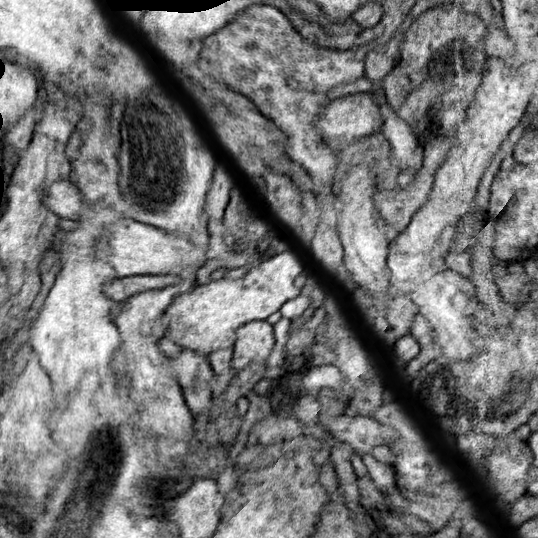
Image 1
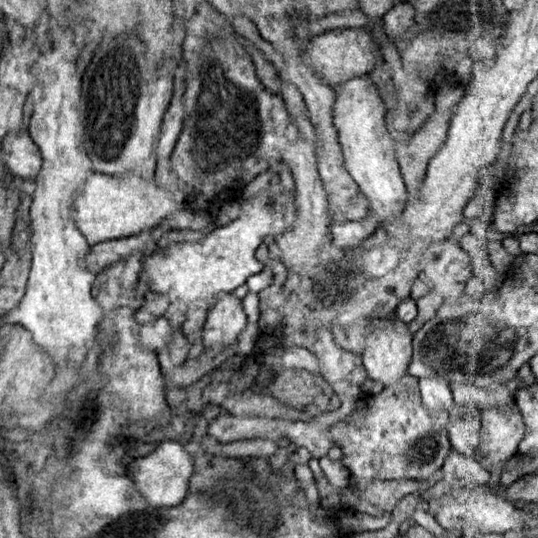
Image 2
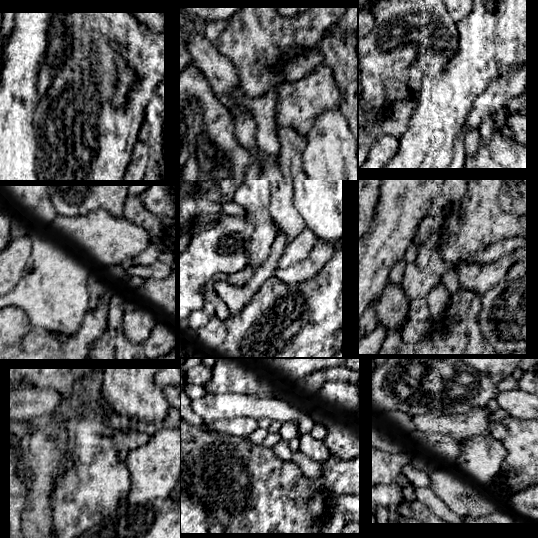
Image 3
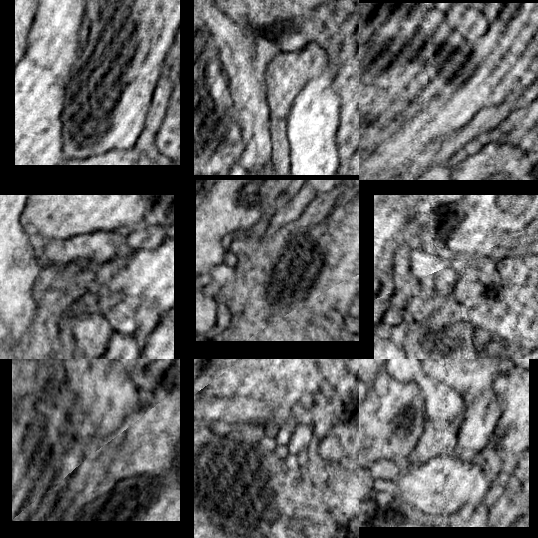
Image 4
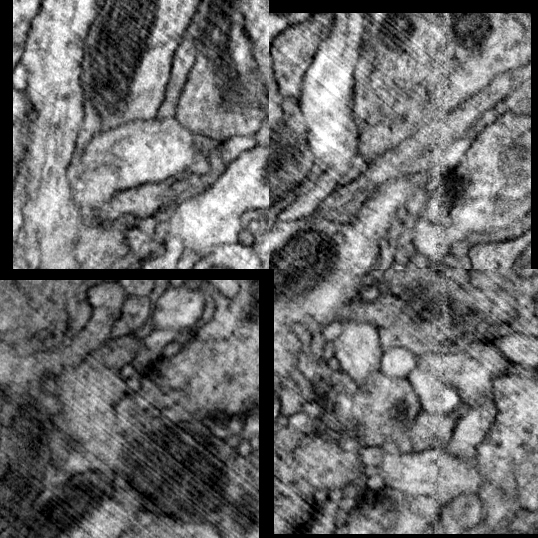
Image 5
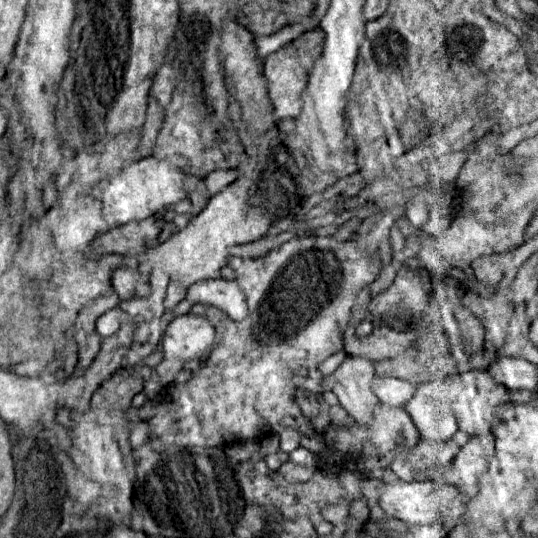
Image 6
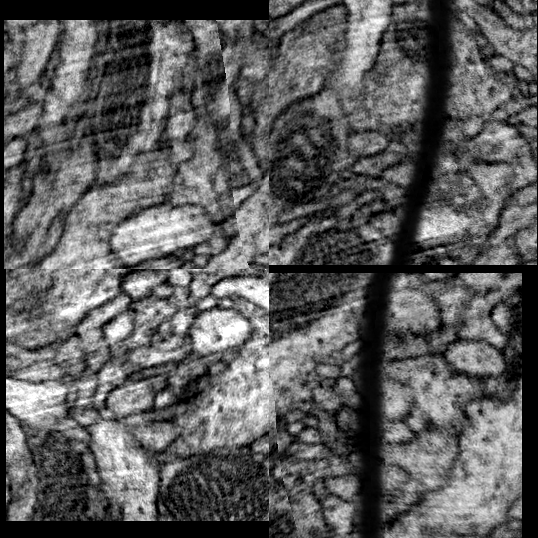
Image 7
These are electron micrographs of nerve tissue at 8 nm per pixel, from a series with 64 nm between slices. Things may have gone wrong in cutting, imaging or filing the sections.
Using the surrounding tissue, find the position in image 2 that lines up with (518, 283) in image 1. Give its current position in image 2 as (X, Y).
(510, 256)

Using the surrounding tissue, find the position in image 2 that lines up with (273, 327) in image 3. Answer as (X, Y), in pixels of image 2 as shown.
(336, 281)

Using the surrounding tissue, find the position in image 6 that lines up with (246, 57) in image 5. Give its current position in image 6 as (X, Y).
(222, 93)

